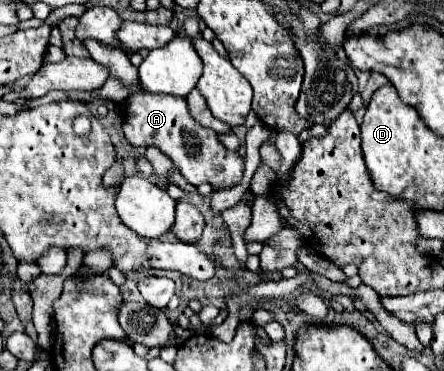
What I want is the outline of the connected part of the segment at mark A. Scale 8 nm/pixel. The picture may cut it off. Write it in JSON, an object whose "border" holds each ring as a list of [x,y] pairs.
{"border":[[[140,91],[126,99],[124,115],[126,121],[122,129],[126,139],[134,147],[148,147],[148,145],[158,147],[162,153],[166,153],[172,159],[174,167],[184,175],[188,183],[200,185],[206,181],[212,185],[214,191],[220,191],[220,189],[232,189],[242,181],[244,157],[238,151],[228,151],[220,143],[218,133],[194,121],[188,103],[182,97],[178,99],[170,95],[152,95]]]}

